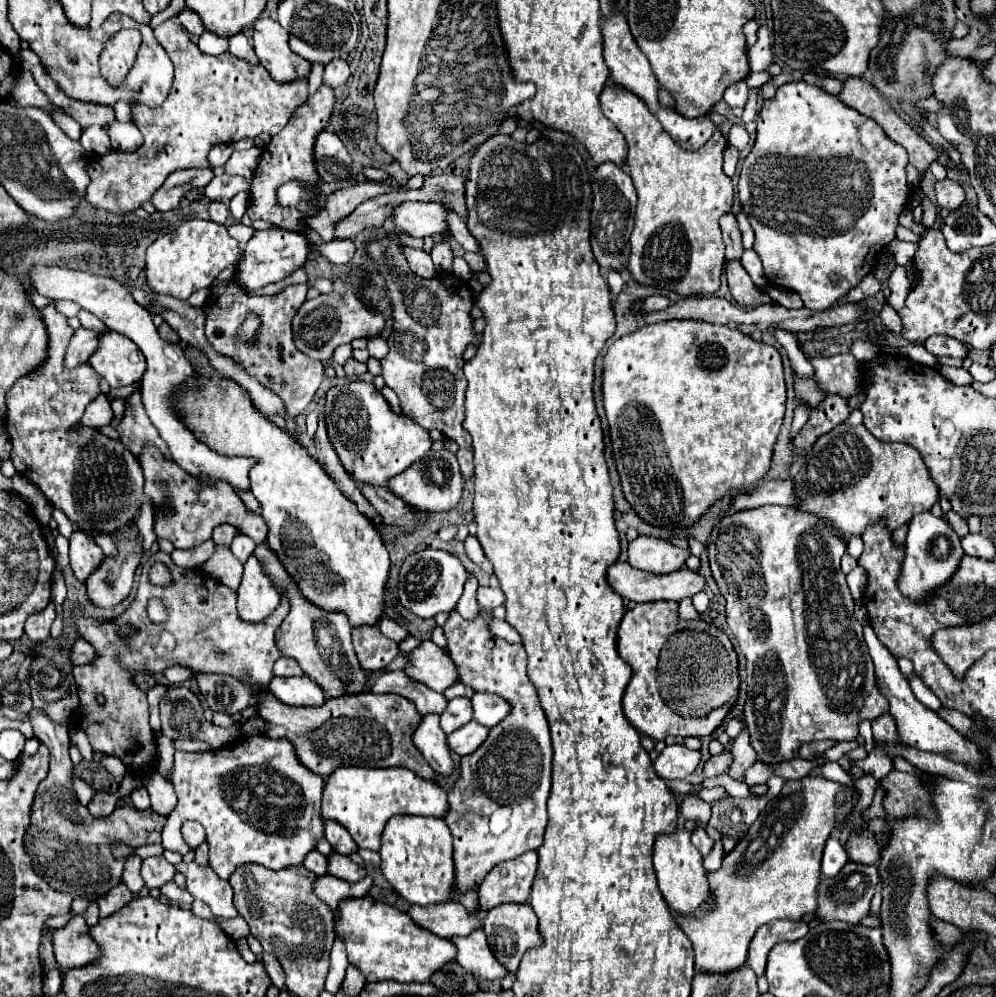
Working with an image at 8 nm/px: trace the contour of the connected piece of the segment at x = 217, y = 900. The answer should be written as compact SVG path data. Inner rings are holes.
M180 863L178 873L186 877L186 889L194 895L194 899L204 901L210 905L212 913L218 917L236 917L236 909L232 905L232 887L228 881L222 881L210 865L198 865L192 863Z

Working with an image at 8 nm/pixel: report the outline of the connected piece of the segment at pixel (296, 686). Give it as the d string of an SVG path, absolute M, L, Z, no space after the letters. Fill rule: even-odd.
M274 677L270 681L272 695L290 707L320 707L326 701L322 689L310 677Z

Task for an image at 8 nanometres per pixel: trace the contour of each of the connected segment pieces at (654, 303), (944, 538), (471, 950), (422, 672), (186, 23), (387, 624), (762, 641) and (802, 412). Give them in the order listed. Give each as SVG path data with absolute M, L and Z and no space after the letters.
M650 295L646 297L644 305L642 305L642 311L644 313L650 313L650 311L662 311L670 305L670 299L666 295Z
M930 511L918 513L918 517L910 521L910 529L906 537L906 559L898 581L902 593L908 595L912 601L928 601L932 591L944 585L954 575L954 569L958 567L962 555L964 551L960 545L960 537L946 523L946 519L934 517Z
M482 929L466 937L452 937L450 941L458 949L456 961L464 969L470 969L470 973L474 973L476 977L502 979L506 975L506 969L502 969L502 965L498 965L496 957L490 953L490 947Z
M430 639L422 641L422 645L414 649L410 655L412 655L412 663L404 671L408 671L410 677L422 681L430 689L444 693L448 687L460 681L456 663L450 659L450 655L444 649L440 649Z
M188 7L178 15L178 21L180 21L180 25L182 25L188 33L192 33L192 35L202 35L202 33L206 31L200 15L198 15L196 11L188 9Z
M382 617L382 621L378 623L378 629L380 629L386 637L390 637L392 641L396 641L398 645L410 637L410 633L408 633L406 627L398 625L396 621L392 621L392 619L388 619L388 617Z
M762 505L726 515L710 533L706 549L710 569L726 597L728 625L746 657L748 701L744 705L744 723L758 761L766 765L796 759L800 745L810 741L856 739L860 721L872 721L888 711L886 699L874 681L874 663L862 637L862 625L854 615L846 575L840 569L846 547L846 541L834 535L830 523L822 517L780 505Z
M798 405L796 411L794 411L794 423L792 423L792 429L790 429L790 451L794 451L794 437L798 433L798 429L804 427L804 421L808 419L808 413L810 413L810 407L806 405Z

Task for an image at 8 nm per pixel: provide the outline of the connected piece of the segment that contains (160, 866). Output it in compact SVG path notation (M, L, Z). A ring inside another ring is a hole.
M163 855L148 857L142 861L142 879L147 888L160 888L172 880L176 873L174 865L169 863ZM148 871L148 873L144 873Z

